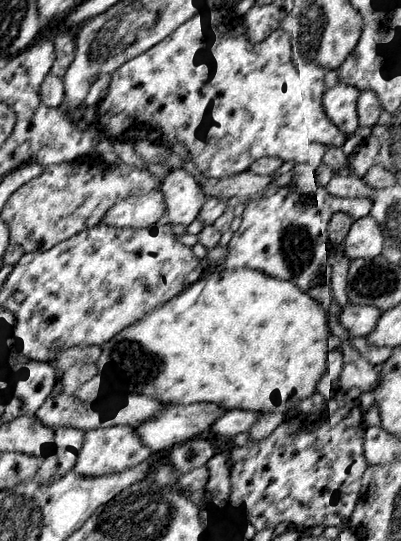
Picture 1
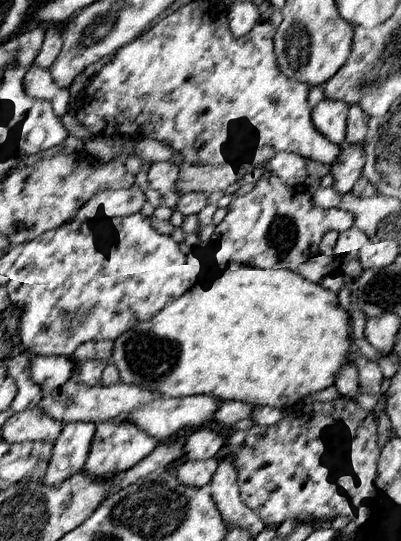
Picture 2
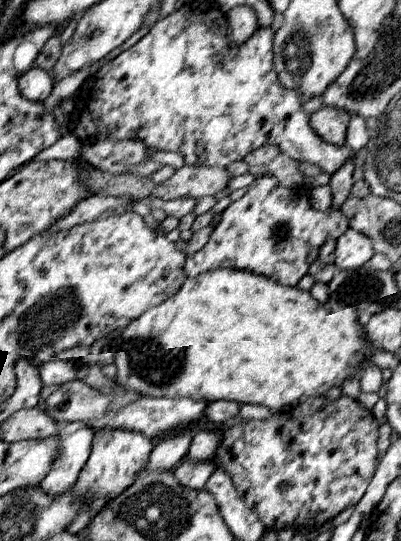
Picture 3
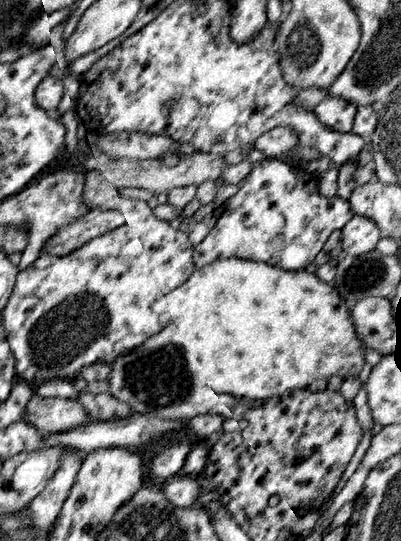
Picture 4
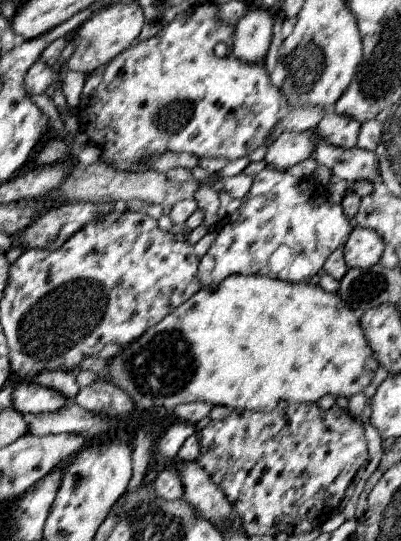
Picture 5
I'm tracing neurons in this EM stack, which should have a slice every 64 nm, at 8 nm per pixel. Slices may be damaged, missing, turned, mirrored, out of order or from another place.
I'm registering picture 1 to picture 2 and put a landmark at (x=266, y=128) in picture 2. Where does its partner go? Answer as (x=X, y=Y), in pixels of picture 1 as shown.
(x=280, y=138)

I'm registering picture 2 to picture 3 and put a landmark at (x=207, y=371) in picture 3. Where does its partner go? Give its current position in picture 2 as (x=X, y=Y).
(x=207, y=373)

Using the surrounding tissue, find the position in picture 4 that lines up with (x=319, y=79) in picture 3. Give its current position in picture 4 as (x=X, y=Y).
(x=326, y=65)

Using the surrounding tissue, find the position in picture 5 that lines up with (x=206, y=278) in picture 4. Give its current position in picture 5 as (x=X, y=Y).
(x=212, y=290)

